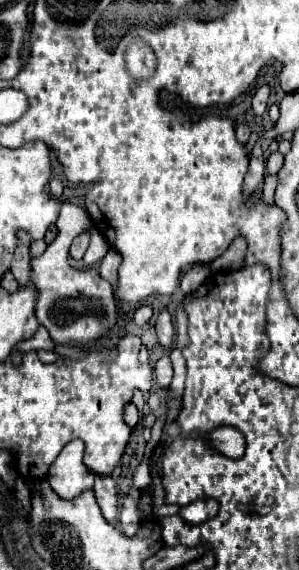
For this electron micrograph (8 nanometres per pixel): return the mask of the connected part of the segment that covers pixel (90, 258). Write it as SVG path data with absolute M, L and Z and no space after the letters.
M92 231L92 241L90 241L90 247L88 247L88 251L86 251L86 255L84 255L82 261L88 267L92 267L92 265L96 265L98 261L104 259L104 255L108 253L108 249L110 249L110 245L108 245L106 237L100 231Z

